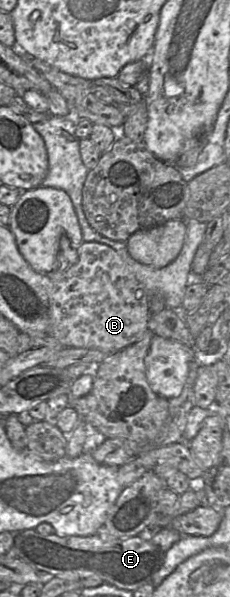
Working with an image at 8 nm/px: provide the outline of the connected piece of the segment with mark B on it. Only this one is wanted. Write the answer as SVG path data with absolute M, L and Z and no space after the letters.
M83 242L77 249L77 255L78 255L78 259L77 261L72 264L69 267L63 267L62 266L62 262L59 262L59 249L60 249L60 244L58 247L58 251L57 251L57 260L56 260L56 264L54 267L54 270L50 273L48 273L47 275L50 277L50 280L52 282L52 292L51 292L51 296L50 296L50 325L49 325L49 334L51 334L53 337L55 337L62 345L64 345L65 347L78 347L78 348L88 348L88 349L98 349L101 351L104 351L106 353L113 353L116 351L119 351L125 347L128 347L134 343L136 343L137 341L139 341L144 333L146 332L146 330L148 329L148 320L150 317L150 310L149 310L149 296L146 293L144 287L142 286L142 284L137 280L137 278L135 277L135 275L133 274L133 272L129 269L129 267L126 265L126 263L122 260L122 258L120 257L120 255L110 246L102 244L102 243L98 243L98 242Z

